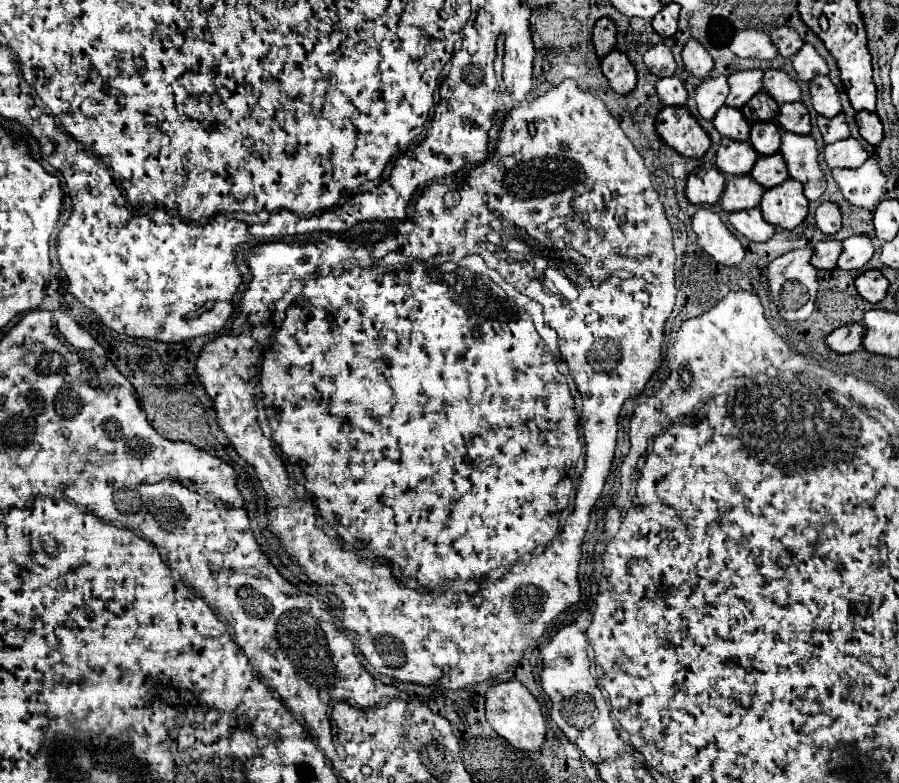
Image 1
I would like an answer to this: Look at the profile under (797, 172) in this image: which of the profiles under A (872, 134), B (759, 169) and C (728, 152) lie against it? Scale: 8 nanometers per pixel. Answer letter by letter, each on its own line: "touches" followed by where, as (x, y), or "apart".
A: apart
B: touches (784, 163)
C: apart

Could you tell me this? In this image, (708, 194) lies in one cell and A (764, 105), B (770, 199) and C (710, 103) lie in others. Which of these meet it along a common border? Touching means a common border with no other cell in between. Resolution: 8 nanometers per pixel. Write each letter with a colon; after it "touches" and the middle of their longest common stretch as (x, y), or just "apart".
A: apart
B: apart
C: apart

